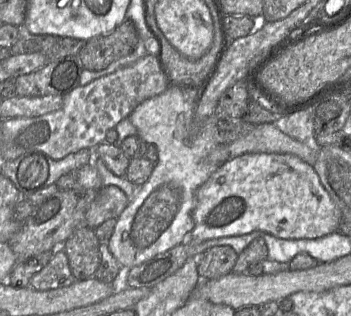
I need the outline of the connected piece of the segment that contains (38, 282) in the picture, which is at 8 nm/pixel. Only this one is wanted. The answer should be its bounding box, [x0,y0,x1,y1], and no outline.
[29,247,75,291]

